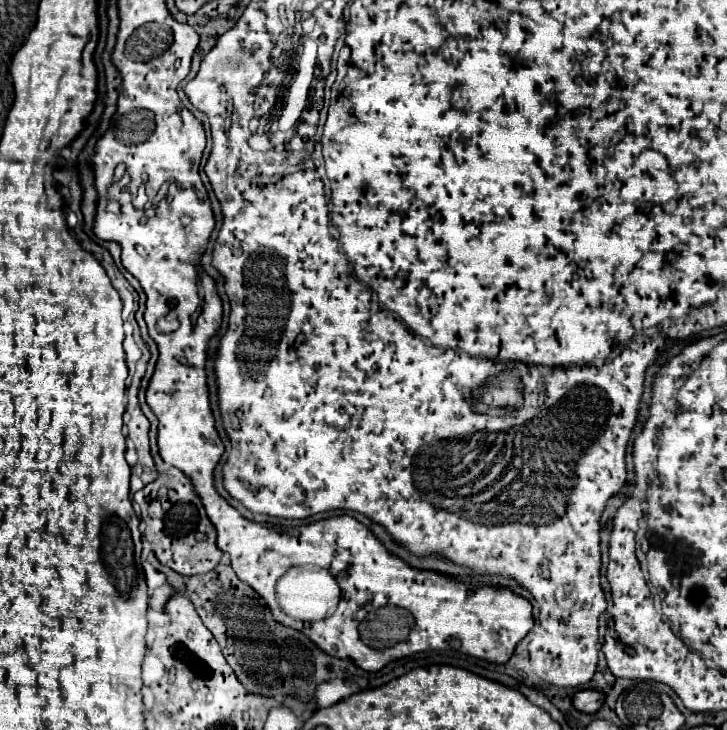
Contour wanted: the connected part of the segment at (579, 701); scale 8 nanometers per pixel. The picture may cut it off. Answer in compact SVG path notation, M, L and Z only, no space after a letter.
M580 690L576 692L576 696L572 698L574 706L580 710L580 712L588 712L588 714L594 714L600 710L600 706L604 704L604 692L600 690Z

